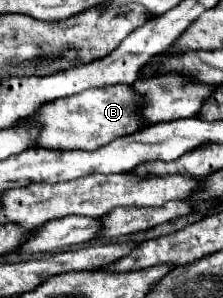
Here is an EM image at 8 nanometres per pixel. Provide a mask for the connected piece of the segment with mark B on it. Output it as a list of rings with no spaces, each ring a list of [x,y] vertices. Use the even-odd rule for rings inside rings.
[[[113,85],[107,87],[107,91],[103,89],[89,89],[77,95],[69,95],[65,99],[57,99],[53,103],[45,103],[43,107],[37,109],[35,115],[31,115],[31,119],[19,119],[17,125],[23,127],[37,127],[37,145],[45,147],[45,149],[83,149],[83,151],[95,151],[107,143],[111,143],[117,137],[135,133],[141,127],[139,121],[139,107],[135,103],[133,91],[129,89],[129,85]]]

